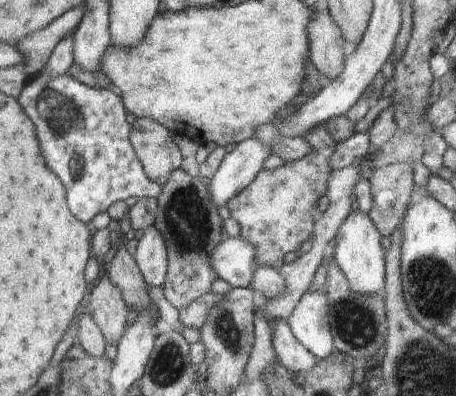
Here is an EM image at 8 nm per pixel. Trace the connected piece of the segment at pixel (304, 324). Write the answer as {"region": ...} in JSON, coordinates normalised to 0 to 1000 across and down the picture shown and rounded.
{"region":[[[711,722],[662,747],[629,818],[640,846],[697,909],[732,894]]]}

